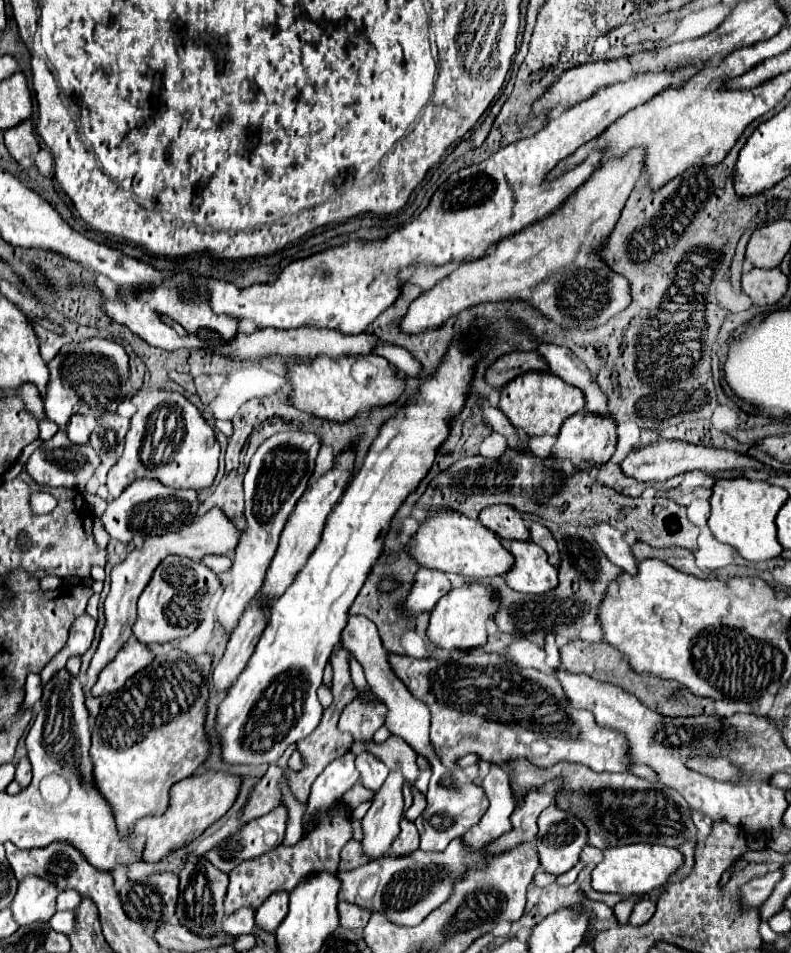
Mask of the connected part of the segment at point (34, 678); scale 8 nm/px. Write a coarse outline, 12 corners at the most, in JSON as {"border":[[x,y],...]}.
{"border":[[29,675],[25,683],[25,707],[31,709],[41,699],[39,675]]}

